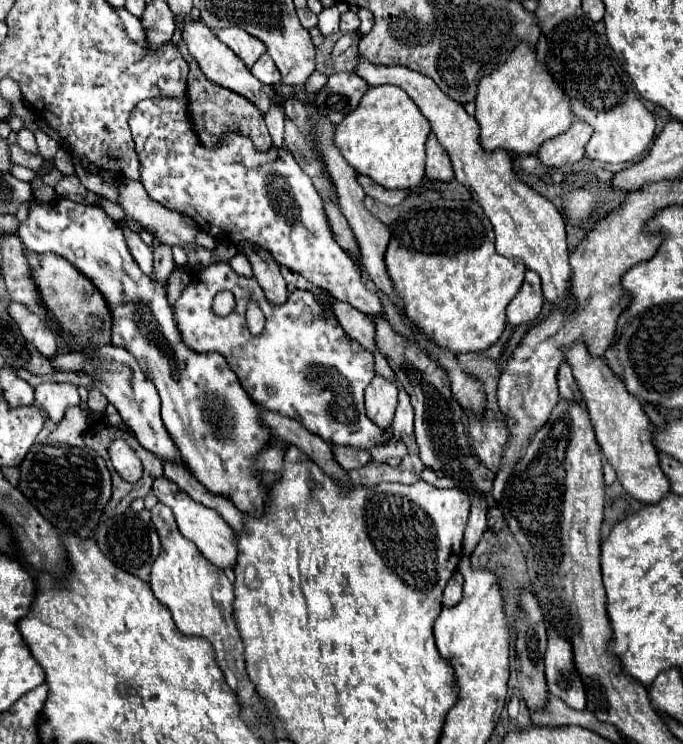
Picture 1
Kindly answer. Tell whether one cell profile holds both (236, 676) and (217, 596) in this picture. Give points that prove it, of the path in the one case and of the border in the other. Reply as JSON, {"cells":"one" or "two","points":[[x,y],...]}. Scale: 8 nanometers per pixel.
{"cells":"one","points":[[233,668],[230,645],[226,602]]}

